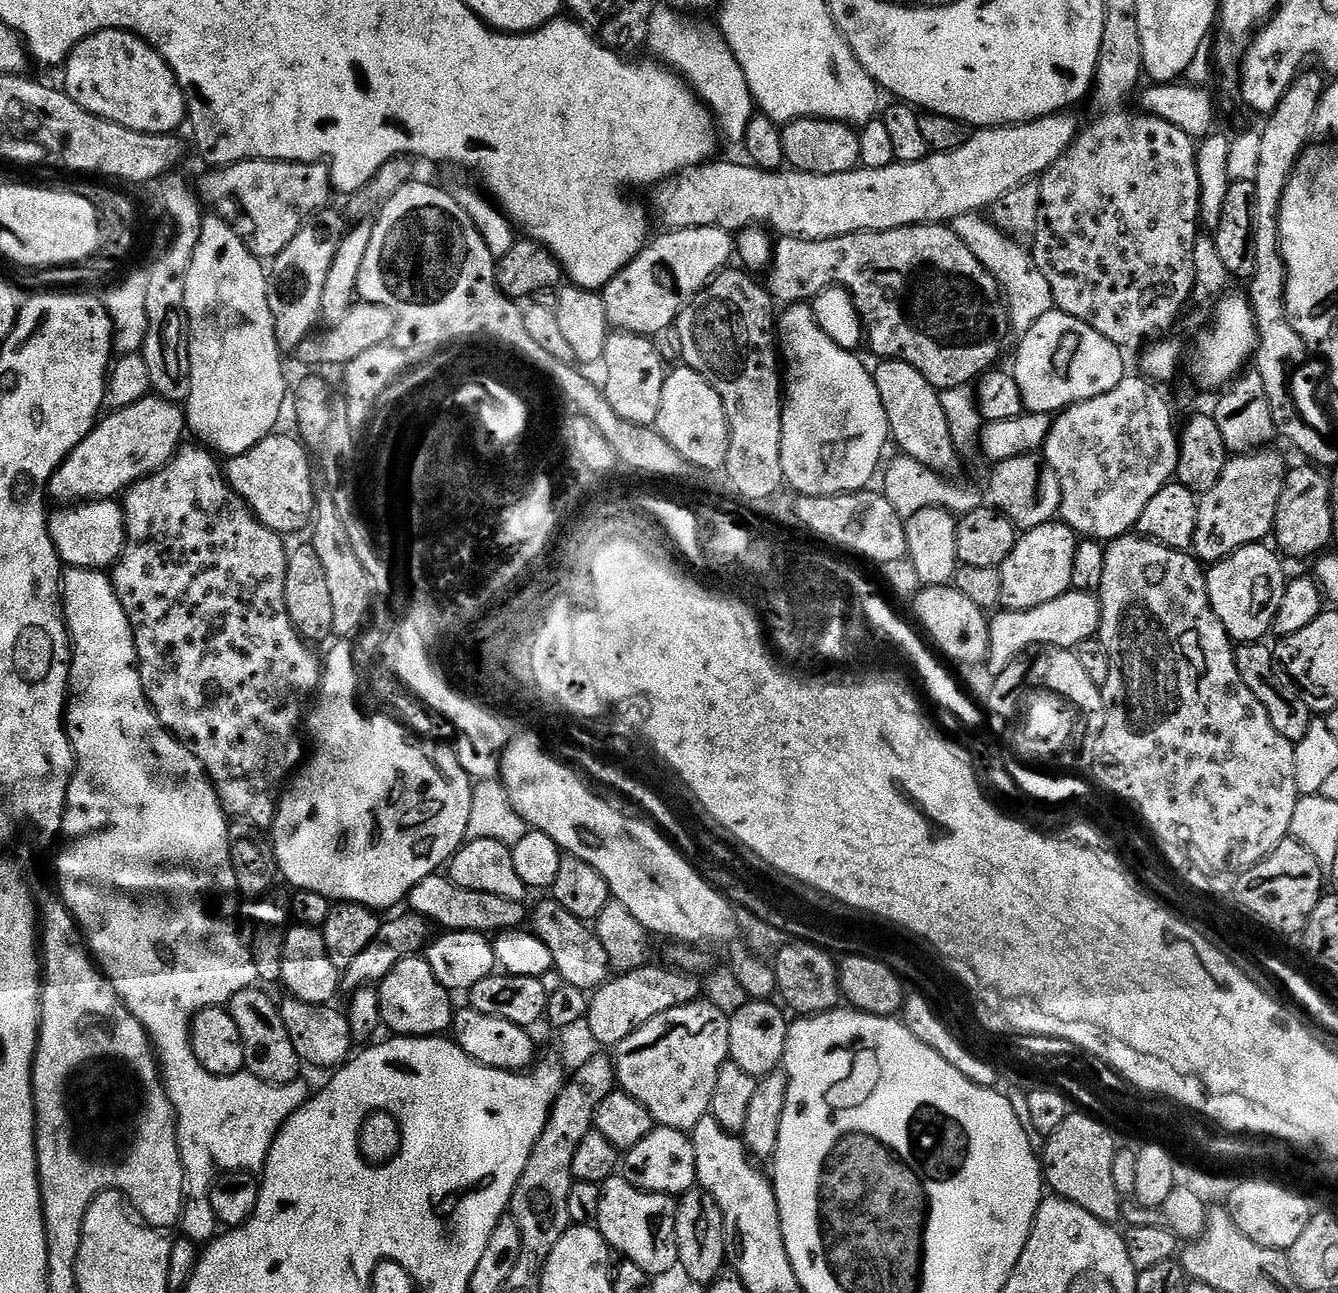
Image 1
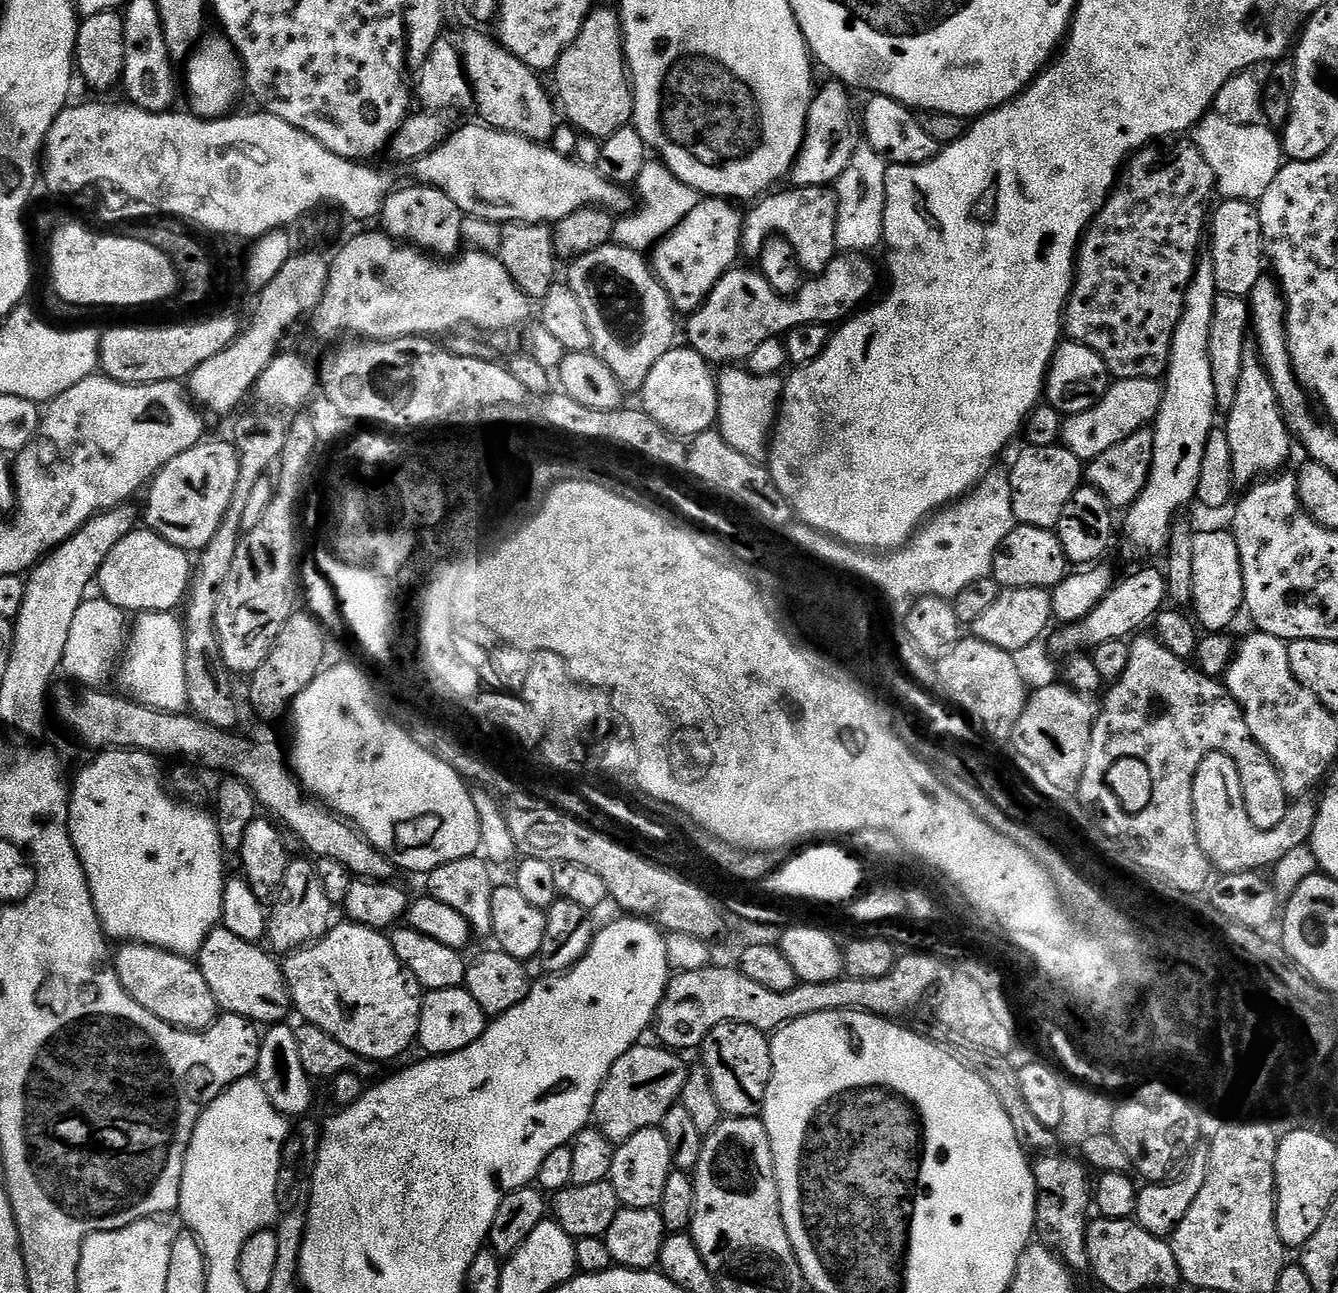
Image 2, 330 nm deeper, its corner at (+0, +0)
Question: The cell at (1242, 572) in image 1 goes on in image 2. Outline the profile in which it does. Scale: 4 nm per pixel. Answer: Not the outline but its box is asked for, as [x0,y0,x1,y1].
[1190,531,1244,633]

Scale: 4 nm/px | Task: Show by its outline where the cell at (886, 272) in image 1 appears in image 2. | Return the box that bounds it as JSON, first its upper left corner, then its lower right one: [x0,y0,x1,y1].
[687,254,876,366]

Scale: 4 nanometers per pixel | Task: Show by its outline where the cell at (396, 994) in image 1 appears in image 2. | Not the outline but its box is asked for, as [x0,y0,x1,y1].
[283,922,425,1062]

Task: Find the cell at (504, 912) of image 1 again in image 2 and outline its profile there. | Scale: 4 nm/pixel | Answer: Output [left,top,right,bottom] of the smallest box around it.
[54,687,398,880]

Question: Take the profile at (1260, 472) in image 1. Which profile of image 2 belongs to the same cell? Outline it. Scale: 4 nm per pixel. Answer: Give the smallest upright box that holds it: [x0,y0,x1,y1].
[1226,351,1294,486]

